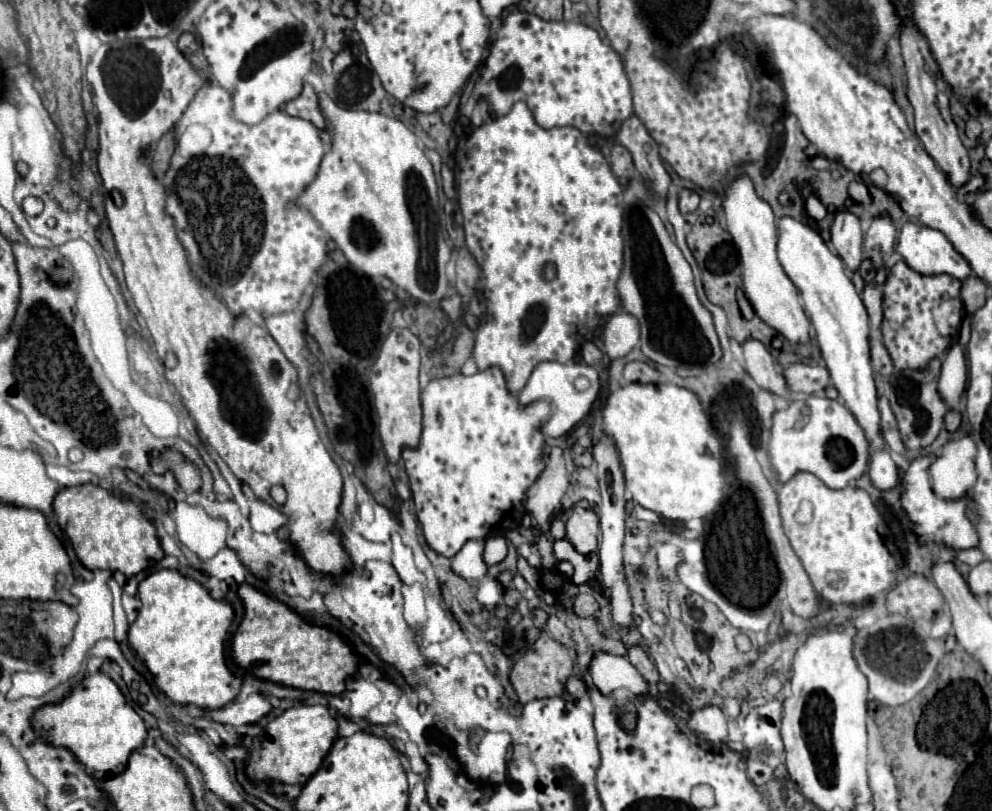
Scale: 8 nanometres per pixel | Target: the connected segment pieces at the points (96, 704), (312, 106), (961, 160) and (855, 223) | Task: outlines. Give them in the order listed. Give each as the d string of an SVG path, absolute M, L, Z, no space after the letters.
M103 672L87 674L57 704L45 704L33 714L33 728L39 738L53 746L67 748L89 772L121 774L129 754L143 746L147 728L141 716L127 704L119 686Z
M309 84L303 86L303 90L301 90L301 94L297 98L293 98L291 102L285 104L285 112L289 116L299 116L303 120L309 120L321 130L325 128L325 118L323 118L321 110L319 110L317 94L315 94L313 86L309 86Z
M903 26L901 36L901 52L903 52L903 60L905 60L905 72L907 72L907 96L915 108L915 130L917 136L921 140L921 144L925 146L927 154L935 160L935 164L947 174L949 182L953 188L961 188L969 178L969 168L971 168L971 160L967 154L967 148L961 144L959 134L957 134L957 126L951 120L949 114L949 98L947 98L947 84L939 74L939 68L933 60L933 56L929 54L929 46L925 42L925 38L921 36L921 32L913 26Z
M837 212L831 226L831 244L845 262L849 272L857 272L861 264L861 224L851 212Z

